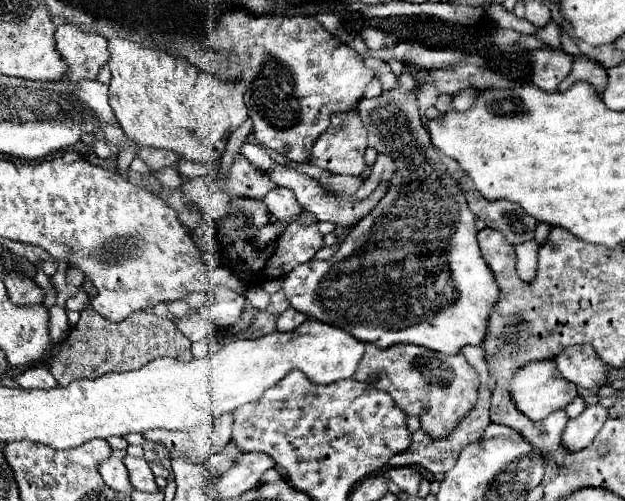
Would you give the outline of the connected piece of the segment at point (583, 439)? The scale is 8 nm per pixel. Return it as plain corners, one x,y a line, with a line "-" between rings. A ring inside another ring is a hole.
588,406
578,418
570,420
562,432
562,448
566,452
578,452
590,446
598,430
604,426
608,410
598,406

